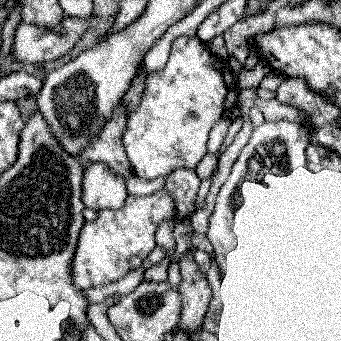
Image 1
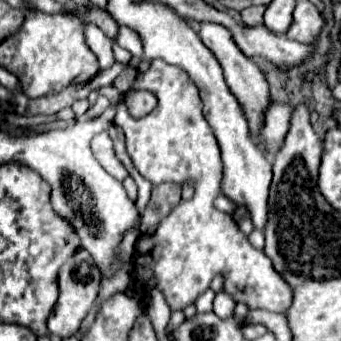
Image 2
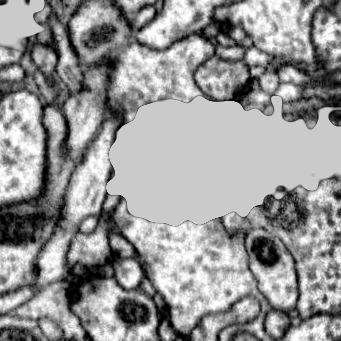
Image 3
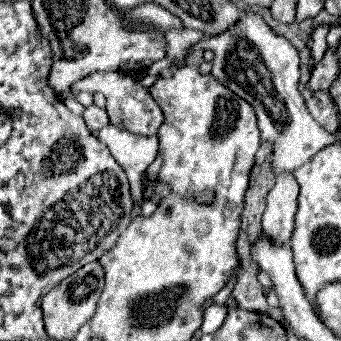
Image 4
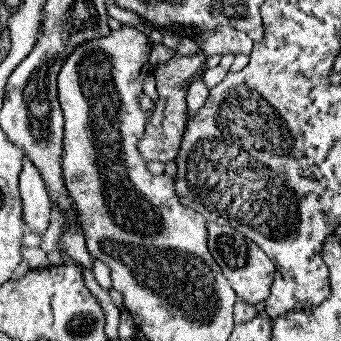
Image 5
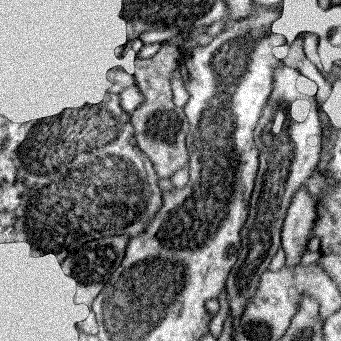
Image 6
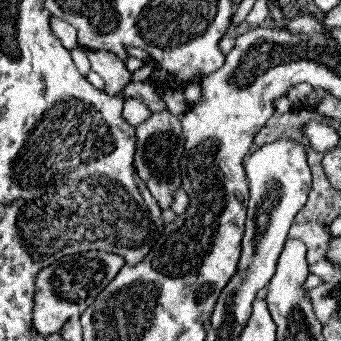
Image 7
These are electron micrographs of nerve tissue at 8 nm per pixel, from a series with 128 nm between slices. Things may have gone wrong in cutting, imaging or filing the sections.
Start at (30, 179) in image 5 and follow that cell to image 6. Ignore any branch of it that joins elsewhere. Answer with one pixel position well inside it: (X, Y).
(297, 228)

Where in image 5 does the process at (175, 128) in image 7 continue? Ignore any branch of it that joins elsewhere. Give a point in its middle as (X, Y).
(165, 127)

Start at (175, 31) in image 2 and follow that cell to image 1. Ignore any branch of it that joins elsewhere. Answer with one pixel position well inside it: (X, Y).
(106, 148)

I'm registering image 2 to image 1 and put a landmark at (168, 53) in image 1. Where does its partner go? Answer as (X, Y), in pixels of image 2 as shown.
(175, 76)

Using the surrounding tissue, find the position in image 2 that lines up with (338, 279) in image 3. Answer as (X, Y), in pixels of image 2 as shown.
(12, 300)

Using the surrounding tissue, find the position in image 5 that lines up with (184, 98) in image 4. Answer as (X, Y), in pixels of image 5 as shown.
(136, 59)

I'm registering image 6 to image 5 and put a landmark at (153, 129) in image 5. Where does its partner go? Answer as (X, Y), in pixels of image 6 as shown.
(167, 138)

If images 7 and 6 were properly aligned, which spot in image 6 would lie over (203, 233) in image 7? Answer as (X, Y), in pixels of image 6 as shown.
(213, 213)

